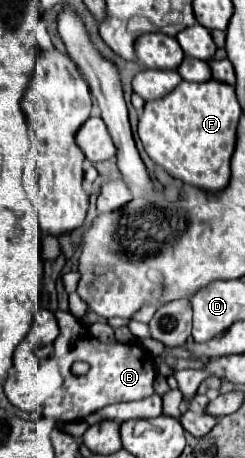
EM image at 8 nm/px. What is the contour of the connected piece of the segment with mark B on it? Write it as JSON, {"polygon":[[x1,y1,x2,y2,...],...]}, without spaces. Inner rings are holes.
{"polygon":[[83,336,73,344,71,352,59,360,59,370,63,376,63,386,43,406,43,414,55,418,57,422,81,422,85,416,109,404,143,400,155,392,153,382,157,368,141,344,103,344,93,336],[75,360,89,362,91,370,85,376,75,376,71,372,71,364]]}

